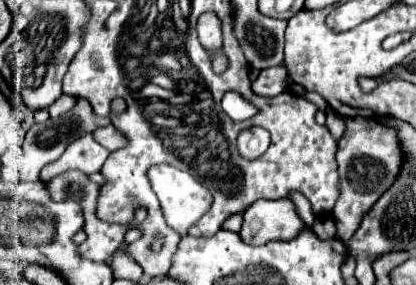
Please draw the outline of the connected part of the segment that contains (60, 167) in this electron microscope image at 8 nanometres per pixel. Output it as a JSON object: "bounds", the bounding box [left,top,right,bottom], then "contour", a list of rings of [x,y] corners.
{"bounds":[42,134,110,182],"contour":[[[86,134],[80,140],[74,140],[56,162],[44,166],[44,170],[42,170],[42,182],[48,182],[56,174],[62,174],[64,170],[70,170],[70,168],[82,170],[86,174],[100,172],[100,166],[106,162],[108,154],[110,152],[104,146],[100,146],[94,140],[94,136]]]}

